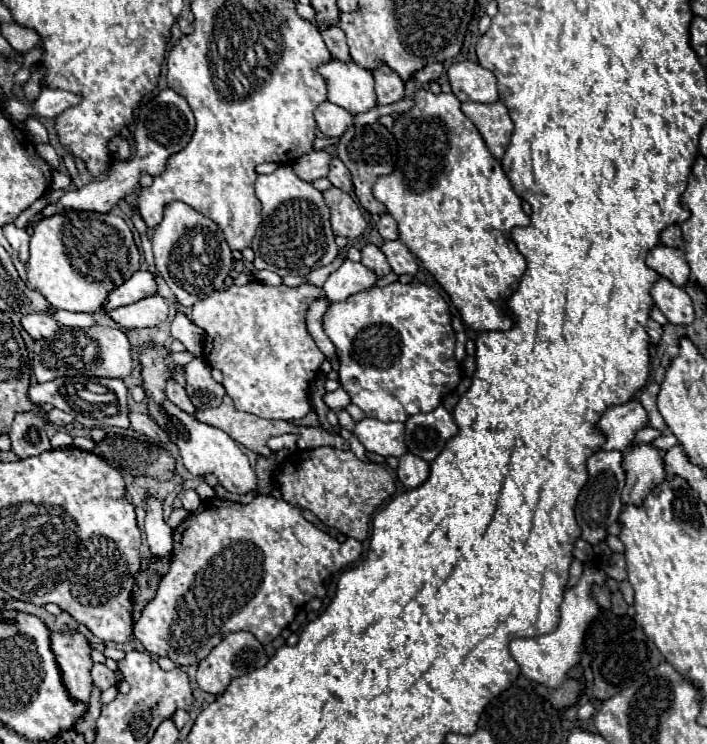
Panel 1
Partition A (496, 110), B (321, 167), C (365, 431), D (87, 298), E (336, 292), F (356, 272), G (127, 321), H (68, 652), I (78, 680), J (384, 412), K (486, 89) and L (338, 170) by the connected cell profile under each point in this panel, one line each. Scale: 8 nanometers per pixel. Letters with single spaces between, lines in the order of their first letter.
A
B
C
D
E F
G
H I
J
K
L

